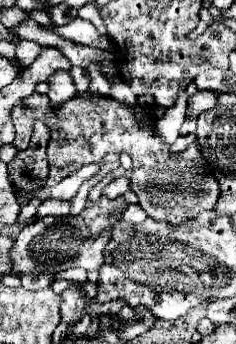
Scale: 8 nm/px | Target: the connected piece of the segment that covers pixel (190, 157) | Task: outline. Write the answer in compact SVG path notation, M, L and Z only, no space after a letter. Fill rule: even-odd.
M41 95L37 103L27 103L29 113L29 131L25 135L25 143L33 133L33 121L43 121L51 129L51 143L49 143L49 177L45 185L57 185L71 173L79 171L83 165L99 163L107 153L129 153L133 159L133 189L139 197L139 205L147 211L147 215L155 221L169 221L169 223L185 223L193 219L199 211L211 209L219 199L219 185L211 175L211 167L203 159L197 145L189 145L183 153L173 155L169 151L169 143L157 137L149 125L153 121L151 107L127 107L111 97L101 95L77 95L65 101L59 109L49 109L47 95ZM203 183L215 183L215 195L201 191Z

